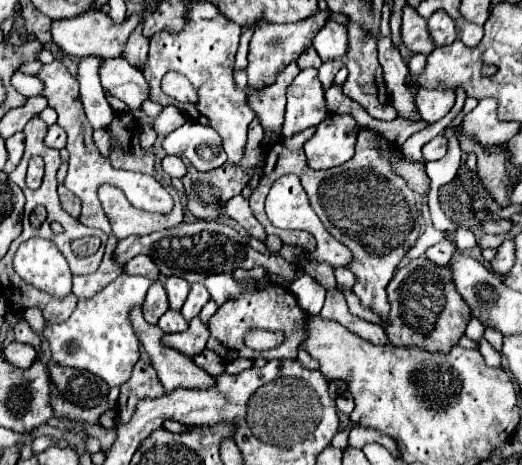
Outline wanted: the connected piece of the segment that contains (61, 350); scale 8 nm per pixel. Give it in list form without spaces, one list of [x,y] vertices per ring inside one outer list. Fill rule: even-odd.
[[[120,274],[92,298],[80,298],[66,324],[44,324],[42,340],[50,344],[52,360],[70,368],[82,368],[100,376],[108,386],[122,386],[130,380],[132,368],[140,358],[140,344],[130,326],[132,306],[140,306],[152,280],[144,276]]]

